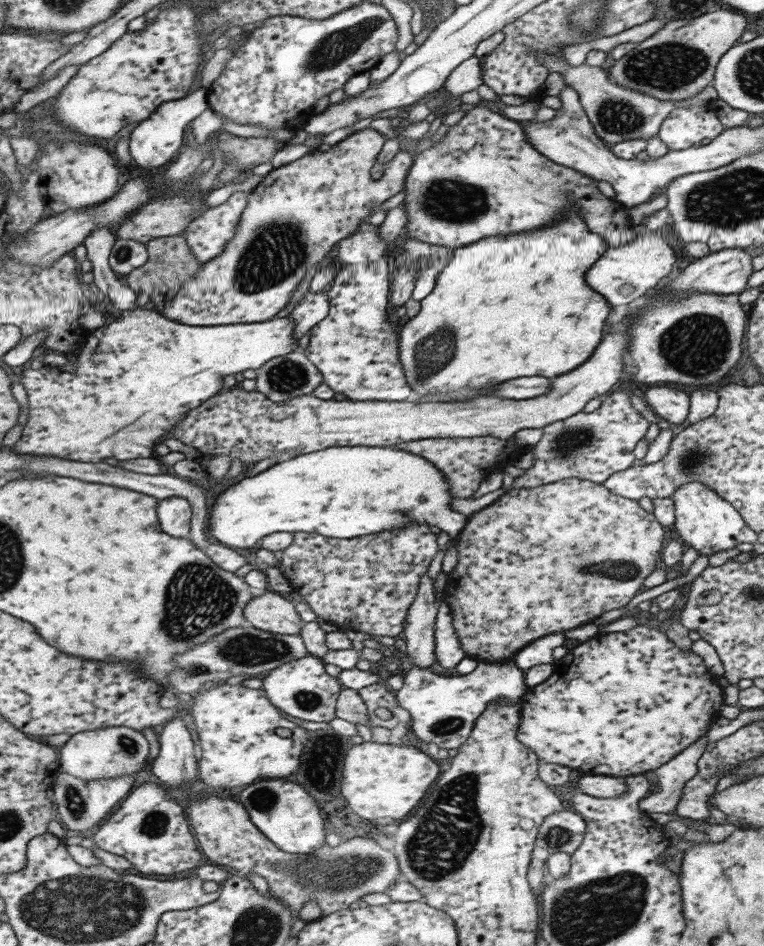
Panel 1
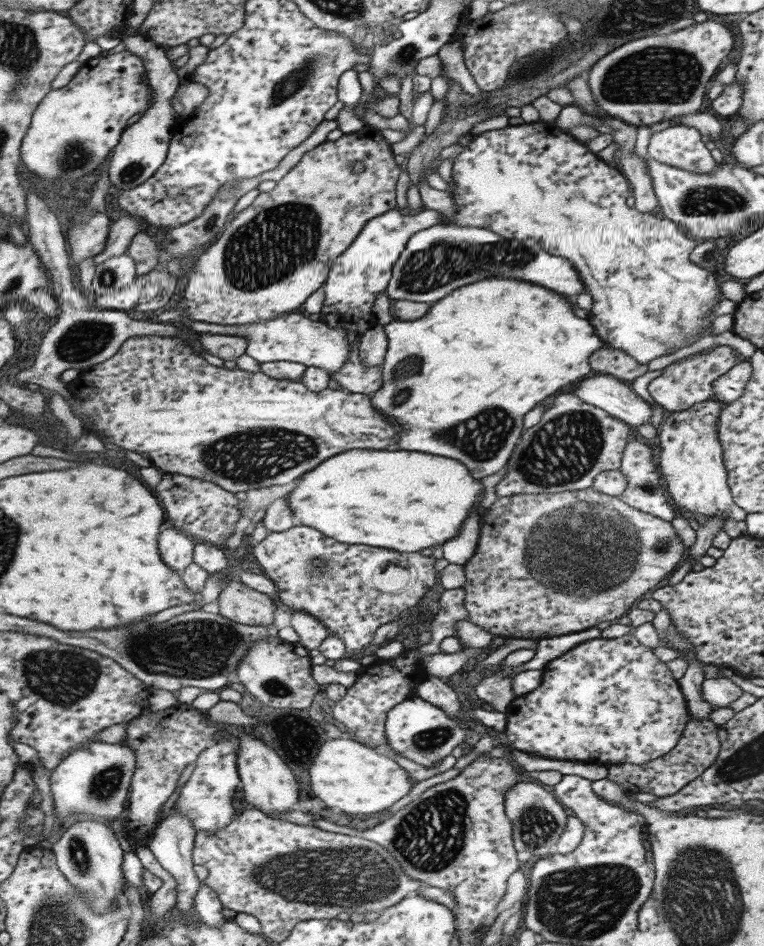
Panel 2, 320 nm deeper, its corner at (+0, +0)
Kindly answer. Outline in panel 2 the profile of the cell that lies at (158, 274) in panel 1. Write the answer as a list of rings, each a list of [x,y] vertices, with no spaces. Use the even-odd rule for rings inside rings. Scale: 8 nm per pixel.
[[[139,232],[131,237],[124,253],[134,262],[136,276],[154,273],[154,268],[157,266],[158,248],[159,246],[145,235],[145,232]]]

